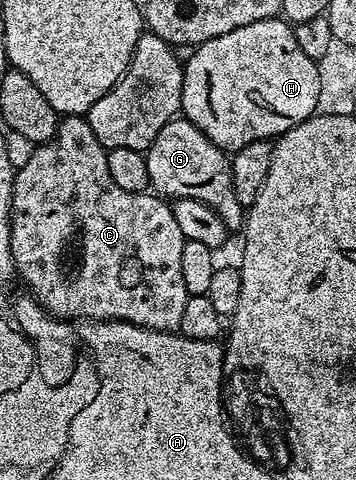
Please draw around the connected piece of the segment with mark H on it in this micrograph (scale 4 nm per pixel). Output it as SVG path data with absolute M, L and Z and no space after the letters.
M273 18L262 22L250 22L250 26L238 26L222 38L199 45L184 64L184 85L182 86L183 119L188 120L214 146L231 154L250 142L278 138L294 125L317 115L319 94L319 66L298 46L293 25L283 18Z

